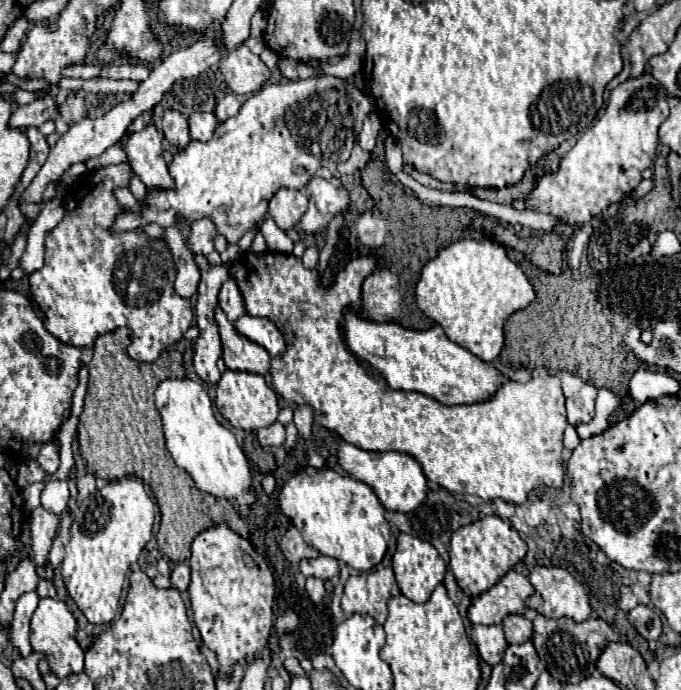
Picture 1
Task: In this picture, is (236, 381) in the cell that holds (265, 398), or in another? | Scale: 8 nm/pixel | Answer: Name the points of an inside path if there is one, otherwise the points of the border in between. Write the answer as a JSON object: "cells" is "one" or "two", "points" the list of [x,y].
{"cells":"one","points":[[247,396]]}

